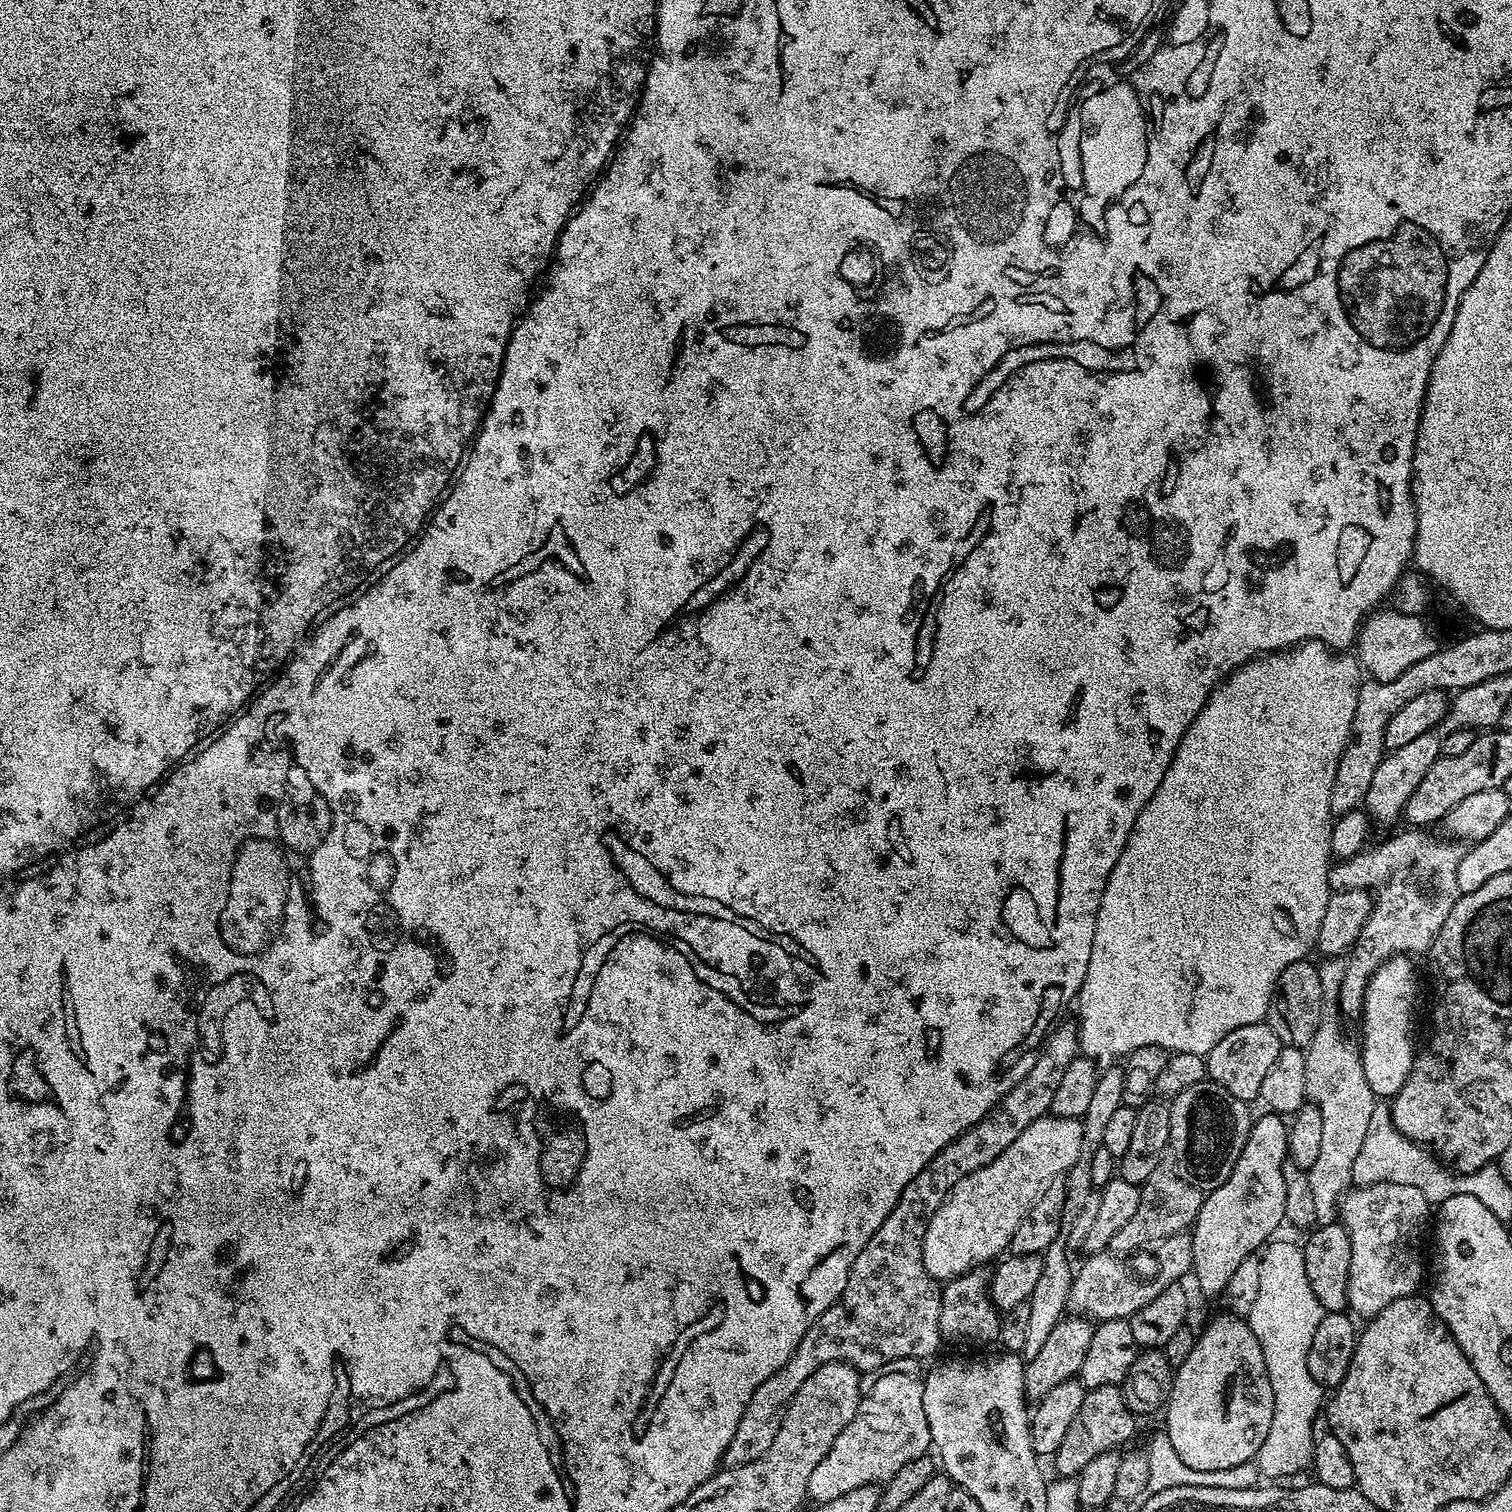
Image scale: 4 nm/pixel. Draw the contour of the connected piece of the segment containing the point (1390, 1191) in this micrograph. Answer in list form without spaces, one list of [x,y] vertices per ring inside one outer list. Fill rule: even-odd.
[[[1378,1182],[1372,1186],[1365,1188],[1353,1187],[1344,1193],[1338,1205],[1338,1220],[1344,1225],[1344,1228],[1350,1234],[1350,1282],[1348,1283],[1348,1308],[1353,1317],[1371,1318],[1377,1316],[1382,1310],[1386,1310],[1386,1306],[1390,1306],[1390,1302],[1398,1302],[1398,1298],[1406,1298],[1407,1296],[1417,1295],[1421,1291],[1420,1283],[1426,1280],[1426,1252],[1424,1256],[1424,1231],[1430,1228],[1430,1205],[1423,1187],[1420,1184],[1411,1184],[1410,1186],[1402,1186],[1398,1182]]]

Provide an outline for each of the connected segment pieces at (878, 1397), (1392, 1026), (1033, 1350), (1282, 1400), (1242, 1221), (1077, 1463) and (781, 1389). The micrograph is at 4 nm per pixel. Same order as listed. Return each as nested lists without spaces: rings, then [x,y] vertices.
[[[896,1370],[885,1371],[873,1379],[877,1380],[873,1382],[869,1392],[867,1389],[846,1430],[842,1430],[842,1434],[834,1438],[834,1446],[828,1451],[826,1458],[822,1458],[818,1466],[814,1466],[814,1474],[810,1474],[808,1487],[808,1495],[813,1501],[825,1504],[867,1484],[883,1485],[894,1474],[898,1474],[898,1470],[902,1470],[906,1462],[914,1462],[914,1458],[925,1455],[932,1448],[930,1426],[926,1422],[926,1409],[922,1407],[923,1379],[919,1375],[911,1376],[908,1372],[892,1371]]]
[[[1407,955],[1392,956],[1370,978],[1364,995],[1364,1033],[1358,1039],[1366,1082],[1378,1098],[1391,1098],[1402,1090],[1416,1061],[1416,968]]]
[[[1109,1065],[1105,1067],[1098,1075],[1094,1088],[1093,1097],[1090,1098],[1089,1109],[1086,1114],[1080,1118],[1083,1126],[1082,1149],[1078,1156],[1078,1161],[1074,1162],[1074,1166],[1068,1173],[1065,1173],[1064,1185],[1066,1186],[1066,1197],[1062,1206],[1062,1223],[1059,1227],[1058,1237],[1047,1247],[1042,1253],[1043,1264],[1041,1277],[1038,1278],[1037,1285],[1034,1286],[1029,1300],[1030,1317],[1029,1327],[1026,1337],[1026,1344],[1023,1347],[1023,1357],[1028,1360],[1034,1358],[1035,1355],[1042,1350],[1043,1345],[1047,1341],[1054,1326],[1060,1324],[1065,1317],[1067,1304],[1074,1278],[1074,1264],[1071,1264],[1070,1249],[1068,1240],[1071,1227],[1075,1219],[1082,1214],[1082,1209],[1086,1206],[1086,1201],[1090,1194],[1094,1191],[1095,1186],[1091,1177],[1091,1165],[1094,1153],[1097,1148],[1103,1146],[1103,1131],[1106,1130],[1107,1122],[1111,1119],[1114,1111],[1123,1107],[1124,1099],[1122,1098],[1122,1090],[1125,1089],[1124,1070],[1121,1065]]]
[[[1273,1239],[1263,1249],[1258,1298],[1246,1317],[1262,1346],[1262,1358],[1266,1358],[1266,1370],[1274,1390],[1274,1418],[1254,1461],[1267,1479],[1290,1476],[1311,1465],[1316,1441],[1312,1427],[1316,1424],[1316,1415],[1319,1412],[1321,1415],[1326,1404],[1325,1389],[1314,1382],[1310,1366],[1306,1366],[1310,1341],[1314,1339],[1314,1330],[1318,1330],[1325,1310],[1318,1298],[1314,1298],[1314,1290],[1310,1290],[1310,1281],[1306,1279],[1303,1247],[1292,1240],[1280,1239]]]
[[[1280,1114],[1257,1115],[1252,1121],[1252,1129],[1246,1138],[1246,1146],[1242,1146],[1242,1154],[1238,1154],[1238,1162],[1234,1162],[1234,1170],[1230,1170],[1230,1178],[1222,1182],[1214,1191],[1207,1193],[1198,1210],[1196,1223],[1190,1229],[1192,1238],[1192,1270],[1196,1276],[1196,1284],[1212,1296],[1223,1293],[1226,1282],[1234,1270],[1246,1258],[1259,1253],[1277,1235],[1280,1224],[1285,1223],[1286,1210],[1286,1178],[1284,1177],[1284,1161],[1289,1159],[1288,1153],[1288,1124]]]
[[[1117,1385],[1098,1386],[1089,1388],[1082,1398],[1082,1406],[1074,1422],[1070,1422],[1066,1435],[1062,1437],[1062,1446],[1058,1446],[1054,1463],[1061,1477],[1079,1477],[1081,1470],[1089,1465],[1098,1454],[1119,1449],[1119,1444],[1124,1444],[1136,1432],[1138,1417],[1126,1406],[1123,1391]]]
[[[1057,1023],[1049,1031],[1030,1074],[1026,1074],[1026,1078],[1022,1078],[1022,1082],[1018,1082],[1018,1086],[1014,1086],[1012,1092],[1002,1097],[977,1124],[970,1126],[970,1130],[966,1130],[961,1136],[954,1138],[954,1142],[947,1144],[902,1190],[900,1201],[892,1207],[882,1226],[874,1230],[874,1238],[870,1238],[870,1242],[866,1242],[858,1258],[854,1258],[854,1266],[848,1275],[842,1302],[837,1302],[830,1310],[823,1312],[808,1327],[802,1342],[798,1342],[794,1354],[790,1354],[786,1366],[770,1374],[770,1378],[766,1378],[766,1382],[762,1382],[762,1386],[754,1390],[754,1398],[750,1398],[750,1402],[744,1404],[742,1422],[738,1422],[738,1430],[734,1430],[734,1438],[730,1438],[730,1446],[723,1458],[723,1463],[727,1467],[746,1466],[746,1462],[754,1462],[762,1458],[766,1450],[770,1450],[770,1442],[774,1442],[774,1434],[778,1434],[782,1426],[782,1418],[791,1406],[794,1394],[798,1394],[802,1382],[806,1382],[806,1378],[810,1378],[810,1374],[814,1374],[814,1370],[818,1370],[823,1364],[841,1360],[843,1364],[852,1365],[861,1374],[867,1374],[867,1372],[876,1374],[895,1365],[892,1364],[895,1360],[916,1360],[919,1356],[932,1356],[942,1347],[941,1285],[929,1274],[922,1262],[922,1242],[926,1234],[926,1226],[933,1214],[940,1209],[952,1188],[958,1182],[962,1182],[966,1174],[994,1162],[994,1158],[998,1158],[998,1154],[1002,1154],[1002,1150],[1006,1150],[1006,1146],[1010,1146],[1010,1142],[1014,1142],[1014,1138],[1018,1138],[1018,1134],[1022,1134],[1022,1130],[1026,1130],[1030,1122],[1049,1115],[1054,1094],[1062,1082],[1062,1074],[1066,1074],[1066,1066],[1070,1066],[1070,1062],[1074,1062],[1074,1058],[1081,1055],[1080,1033],[1077,1025],[1075,1023],[1059,1024]]]

